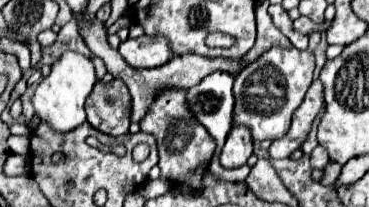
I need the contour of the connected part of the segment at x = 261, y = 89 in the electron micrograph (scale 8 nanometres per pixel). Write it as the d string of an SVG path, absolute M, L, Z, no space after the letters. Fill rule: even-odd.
M272 47L270 51L266 51L266 55L262 55L260 59L256 59L254 63L250 63L248 67L244 67L236 79L234 79L234 123L232 127L236 127L238 123L250 127L250 135L254 141L264 141L264 139L278 139L282 135L286 135L286 131L290 129L290 119L294 115L294 111L300 107L310 83L312 83L312 71L314 71L314 55L310 51L300 51L296 47L290 49L280 49L280 47Z

